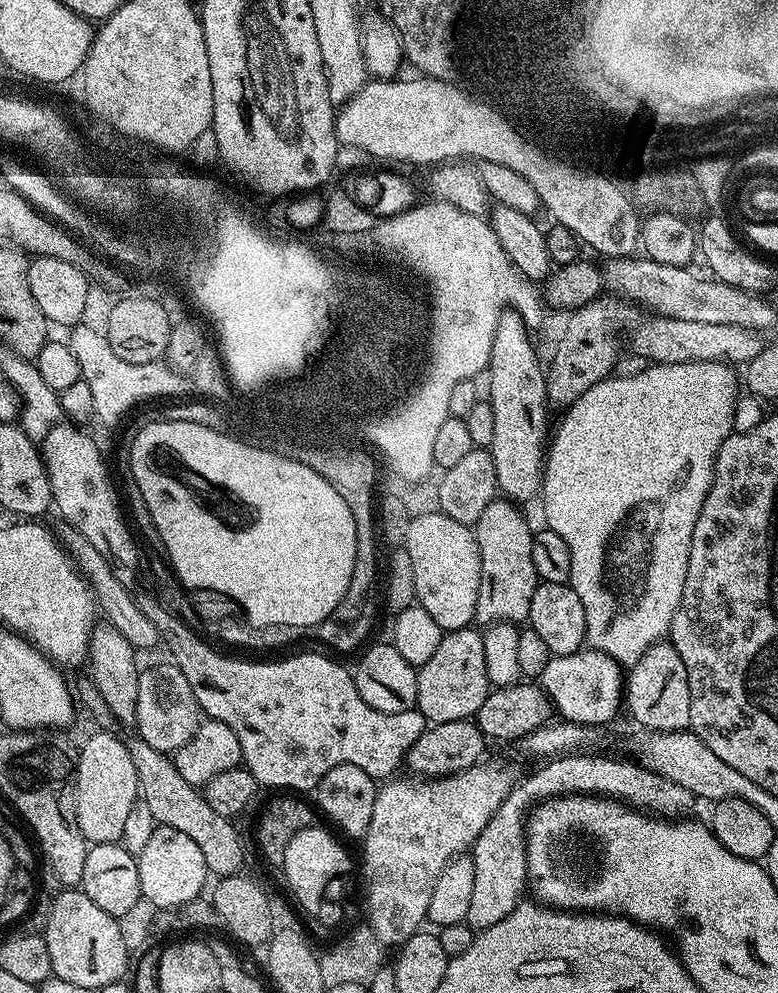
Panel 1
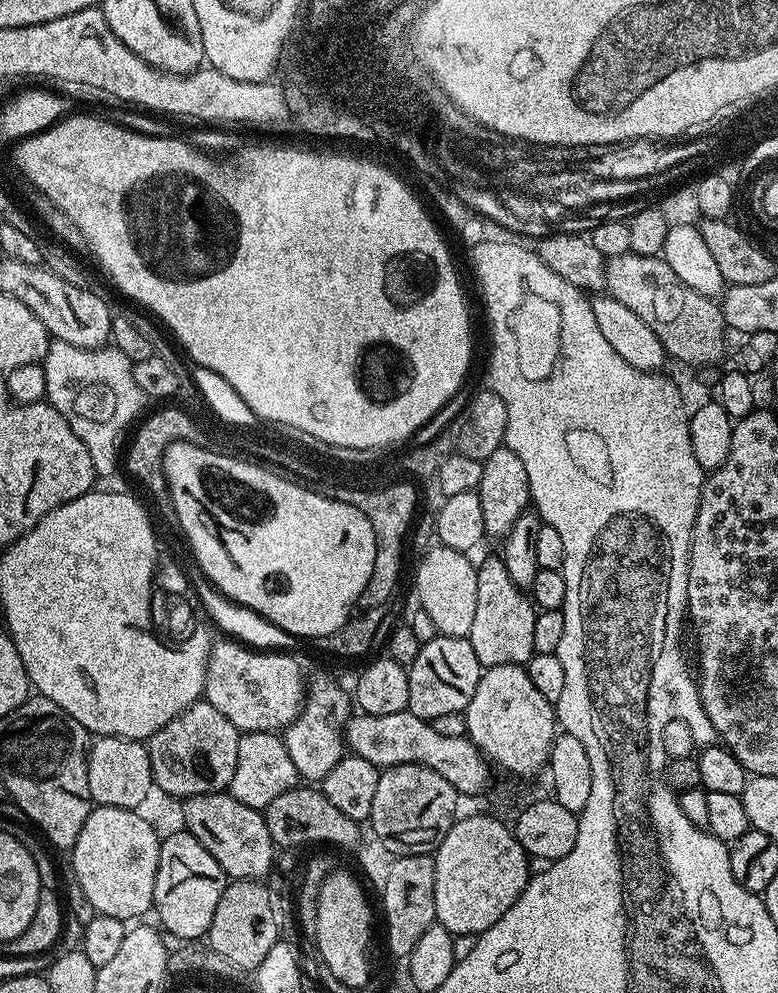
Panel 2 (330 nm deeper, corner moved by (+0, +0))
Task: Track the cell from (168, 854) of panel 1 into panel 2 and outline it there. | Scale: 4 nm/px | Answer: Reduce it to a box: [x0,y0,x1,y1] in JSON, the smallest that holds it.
[154,830,226,942]

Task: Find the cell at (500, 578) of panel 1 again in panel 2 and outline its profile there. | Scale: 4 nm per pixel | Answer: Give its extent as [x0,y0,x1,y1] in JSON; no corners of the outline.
[466,555,537,669]

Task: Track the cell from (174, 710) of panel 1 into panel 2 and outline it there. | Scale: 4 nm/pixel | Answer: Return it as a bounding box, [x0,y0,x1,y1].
[146,702,241,798]

